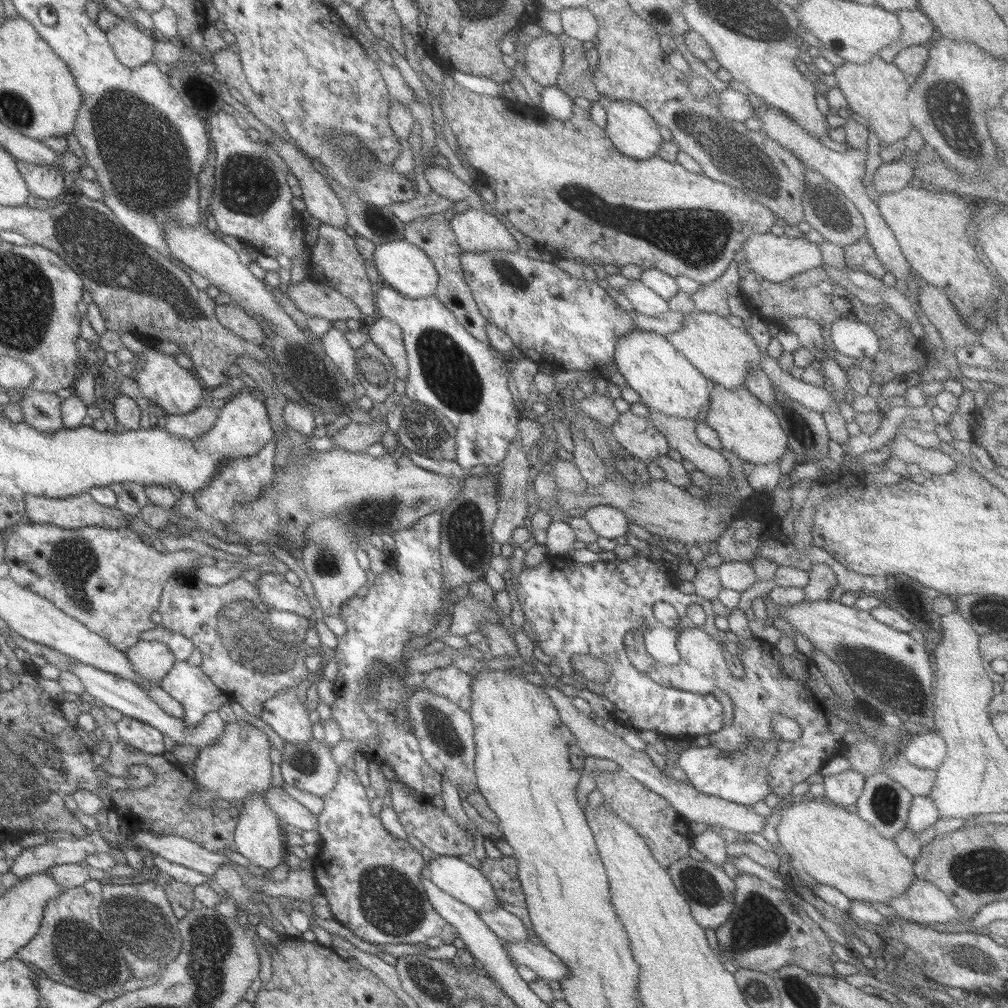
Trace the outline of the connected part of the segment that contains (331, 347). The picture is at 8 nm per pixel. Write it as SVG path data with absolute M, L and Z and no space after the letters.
M330 327L320 338L322 350L329 357L346 378L352 384L354 373L357 371L354 349L347 343L343 332Z

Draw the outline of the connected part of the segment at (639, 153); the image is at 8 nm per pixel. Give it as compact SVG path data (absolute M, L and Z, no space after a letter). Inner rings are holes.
M615 100L610 101L606 111L605 134L611 141L611 144L623 156L634 158L635 160L643 160L653 157L662 143L661 136L658 133L659 124L657 124L652 116L638 104L629 101Z

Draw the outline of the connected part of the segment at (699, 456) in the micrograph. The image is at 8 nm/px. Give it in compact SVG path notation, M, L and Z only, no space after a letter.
M649 410L647 420L666 438L668 448L679 452L681 458L693 464L695 470L703 472L711 481L730 476L731 470L727 459L706 445L703 445L694 433L695 420L663 416Z

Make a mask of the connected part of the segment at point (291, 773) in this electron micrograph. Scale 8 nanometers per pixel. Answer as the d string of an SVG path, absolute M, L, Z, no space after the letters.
M311 739L303 744L284 742L280 775L296 789L322 797L335 784L340 767L333 762L330 747Z

